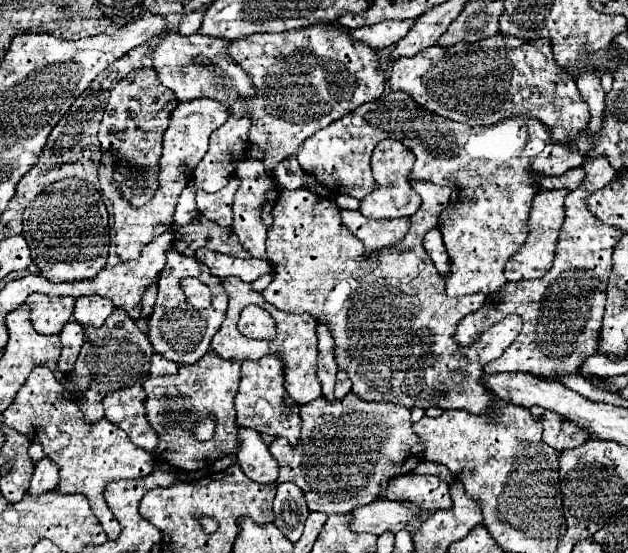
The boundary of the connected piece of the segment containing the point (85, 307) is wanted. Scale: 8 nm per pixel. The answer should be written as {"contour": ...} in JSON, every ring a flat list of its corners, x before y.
{"contour":[[85,295,75,301,73,319,79,321,83,327,101,327,105,319,113,313,113,301,101,295]]}

